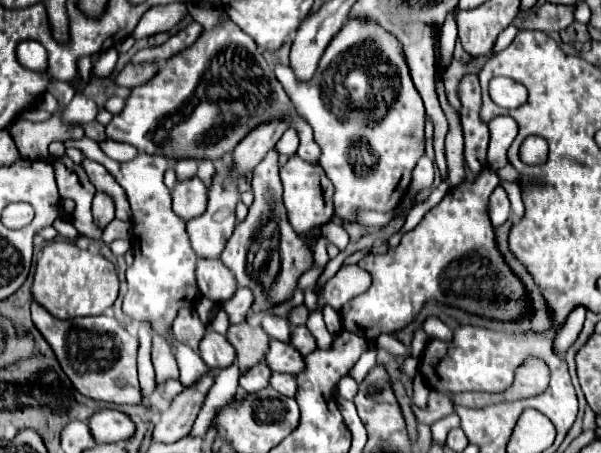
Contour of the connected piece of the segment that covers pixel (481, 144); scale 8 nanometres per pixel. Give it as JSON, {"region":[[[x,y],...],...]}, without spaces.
{"region":[[[466,74],[460,84],[458,84],[458,98],[460,98],[460,122],[462,122],[462,132],[464,132],[464,160],[468,164],[468,168],[478,174],[478,178],[474,182],[462,182],[456,188],[452,188],[440,203],[432,208],[422,220],[420,224],[402,234],[404,240],[400,240],[400,244],[396,248],[390,248],[390,252],[386,254],[368,254],[364,256],[358,266],[364,268],[366,272],[372,274],[372,286],[352,298],[350,302],[344,304],[344,308],[340,310],[340,318],[344,322],[344,330],[350,330],[358,336],[362,336],[364,340],[376,340],[380,334],[388,332],[396,332],[400,328],[404,328],[404,324],[408,324],[422,308],[422,304],[426,300],[438,300],[438,302],[446,302],[446,304],[454,304],[460,308],[466,308],[470,312],[494,318],[494,320],[512,320],[516,316],[522,314],[526,298],[524,298],[524,290],[518,282],[518,278],[508,270],[508,266],[504,264],[496,242],[494,242],[494,234],[492,234],[492,224],[488,215],[488,204],[490,194],[494,190],[494,186],[500,184],[500,178],[494,176],[494,172],[482,172],[486,166],[486,148],[488,148],[488,126],[484,122],[480,122],[480,82],[476,74]]]}

